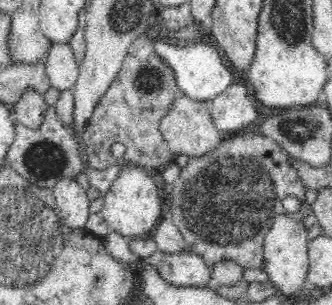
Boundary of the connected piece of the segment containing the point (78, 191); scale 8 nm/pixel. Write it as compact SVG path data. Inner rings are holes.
M76 177L58 180L52 190L65 226L78 230L85 228L90 215L90 202L87 191L76 182Z

